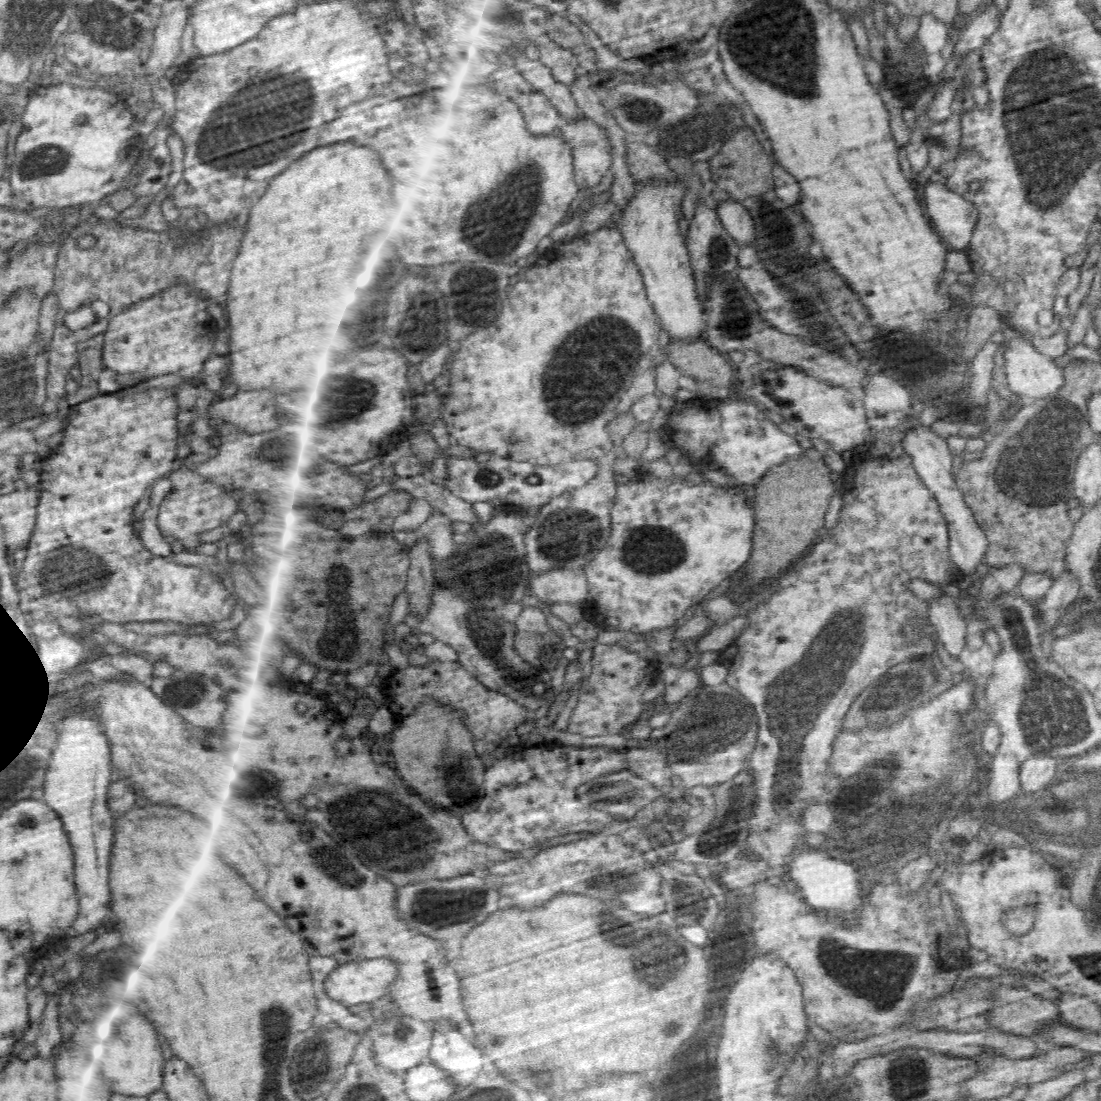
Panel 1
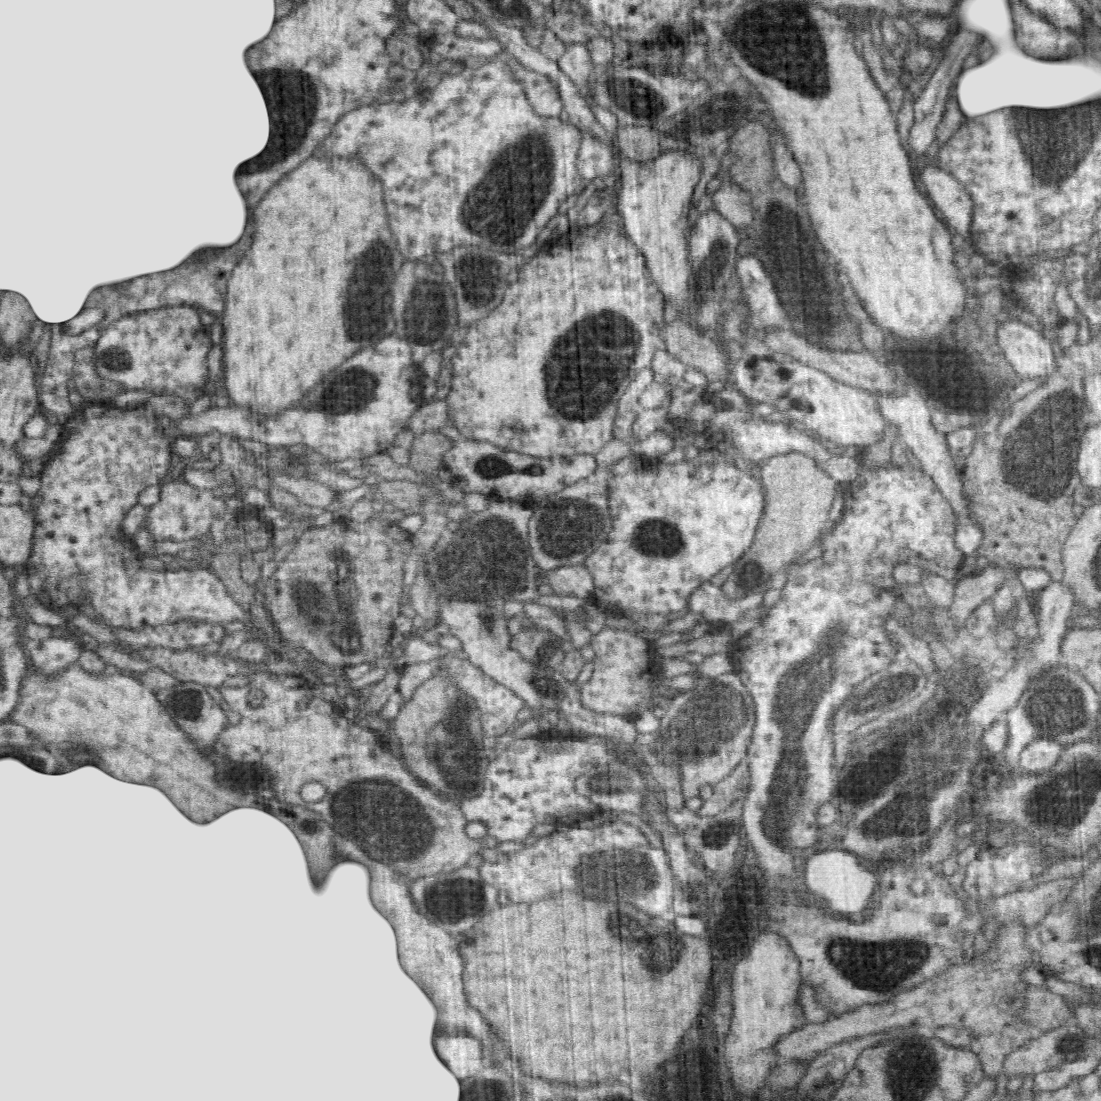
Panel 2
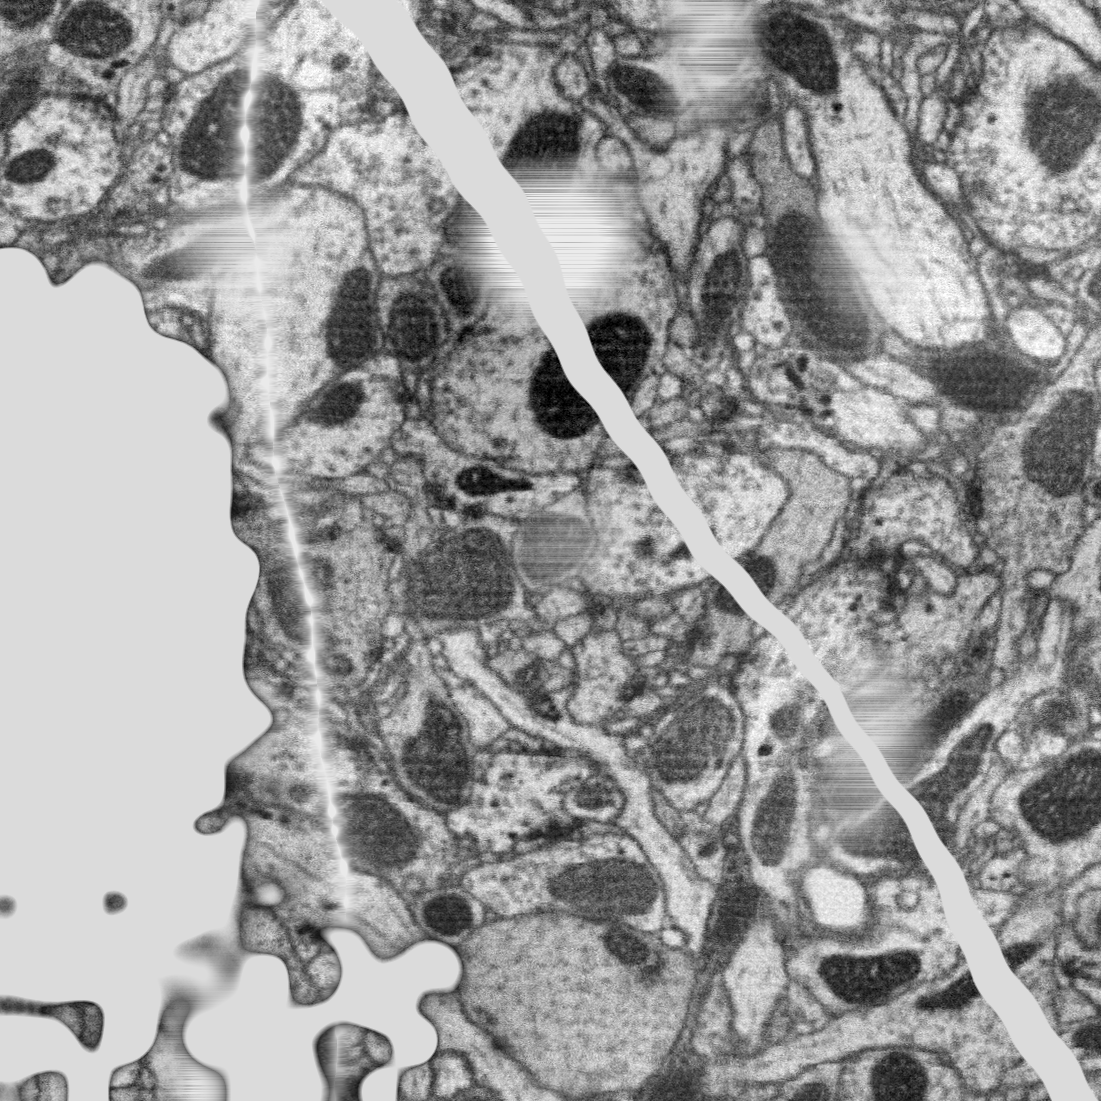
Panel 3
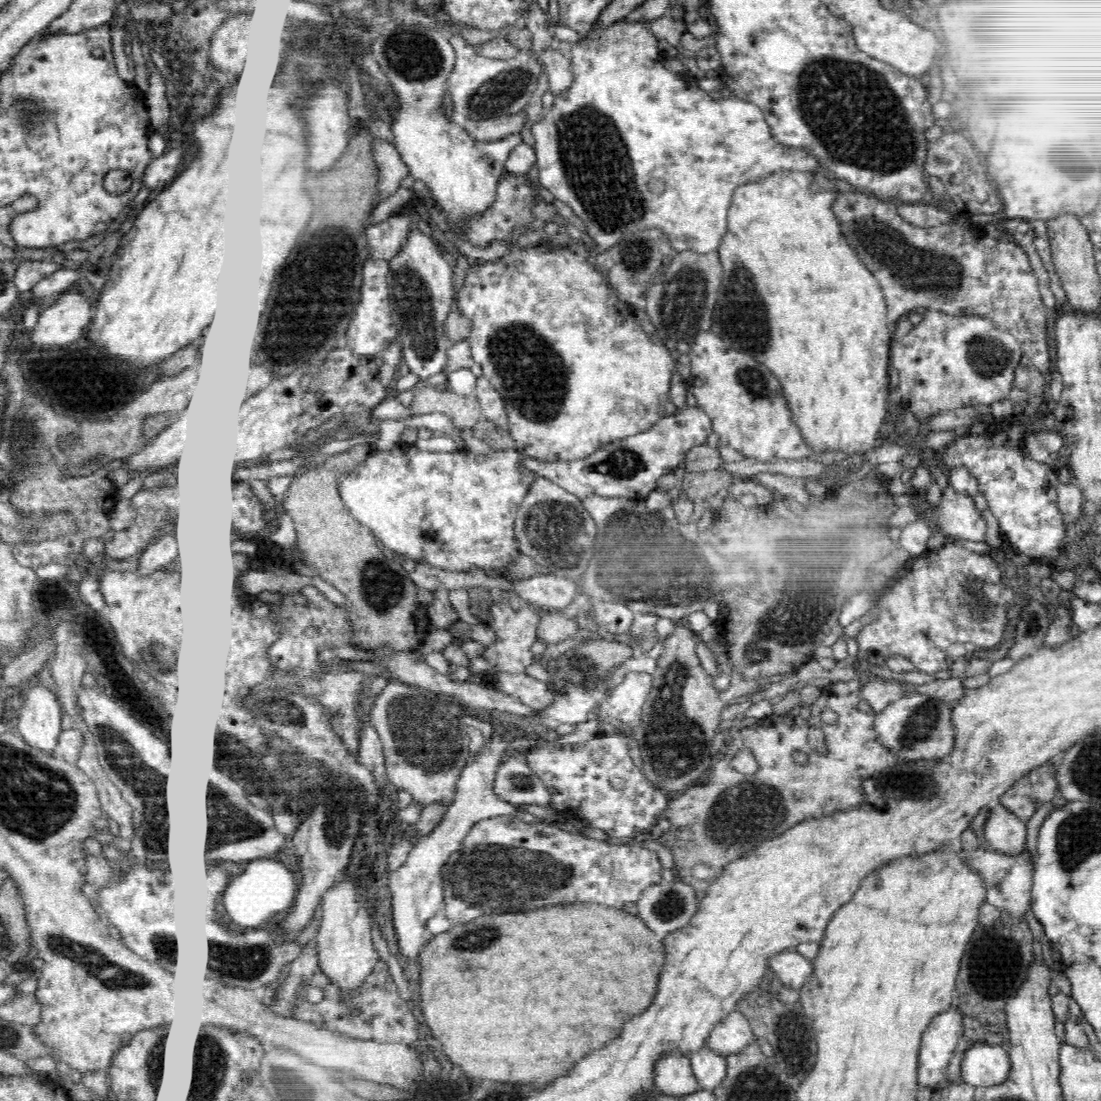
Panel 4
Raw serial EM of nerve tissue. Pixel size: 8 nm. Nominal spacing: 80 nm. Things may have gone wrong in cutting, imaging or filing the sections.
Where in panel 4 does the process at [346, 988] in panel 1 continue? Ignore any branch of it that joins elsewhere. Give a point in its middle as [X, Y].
[791, 969]

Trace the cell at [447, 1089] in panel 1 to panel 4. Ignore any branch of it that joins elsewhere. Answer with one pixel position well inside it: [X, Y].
[710, 1068]

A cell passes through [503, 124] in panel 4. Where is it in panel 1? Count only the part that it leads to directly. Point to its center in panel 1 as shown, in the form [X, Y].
[643, 163]

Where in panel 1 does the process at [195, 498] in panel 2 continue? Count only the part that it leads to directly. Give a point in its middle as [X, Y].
[193, 505]

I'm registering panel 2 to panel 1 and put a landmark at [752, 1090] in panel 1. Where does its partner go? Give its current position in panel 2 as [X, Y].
[755, 1082]

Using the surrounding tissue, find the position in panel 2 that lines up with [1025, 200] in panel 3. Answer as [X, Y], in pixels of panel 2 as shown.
[1017, 198]

